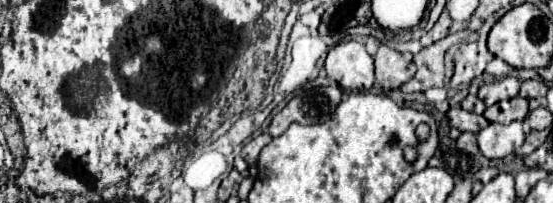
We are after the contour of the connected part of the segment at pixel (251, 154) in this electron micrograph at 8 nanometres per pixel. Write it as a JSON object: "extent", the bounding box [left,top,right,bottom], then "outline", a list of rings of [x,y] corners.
{"extent":[241,133,271,165],"outline":[[[261,133],[257,137],[253,137],[247,145],[243,145],[241,149],[241,157],[249,163],[249,165],[255,165],[257,163],[257,157],[259,157],[259,151],[271,141],[271,135],[269,133]]]}

